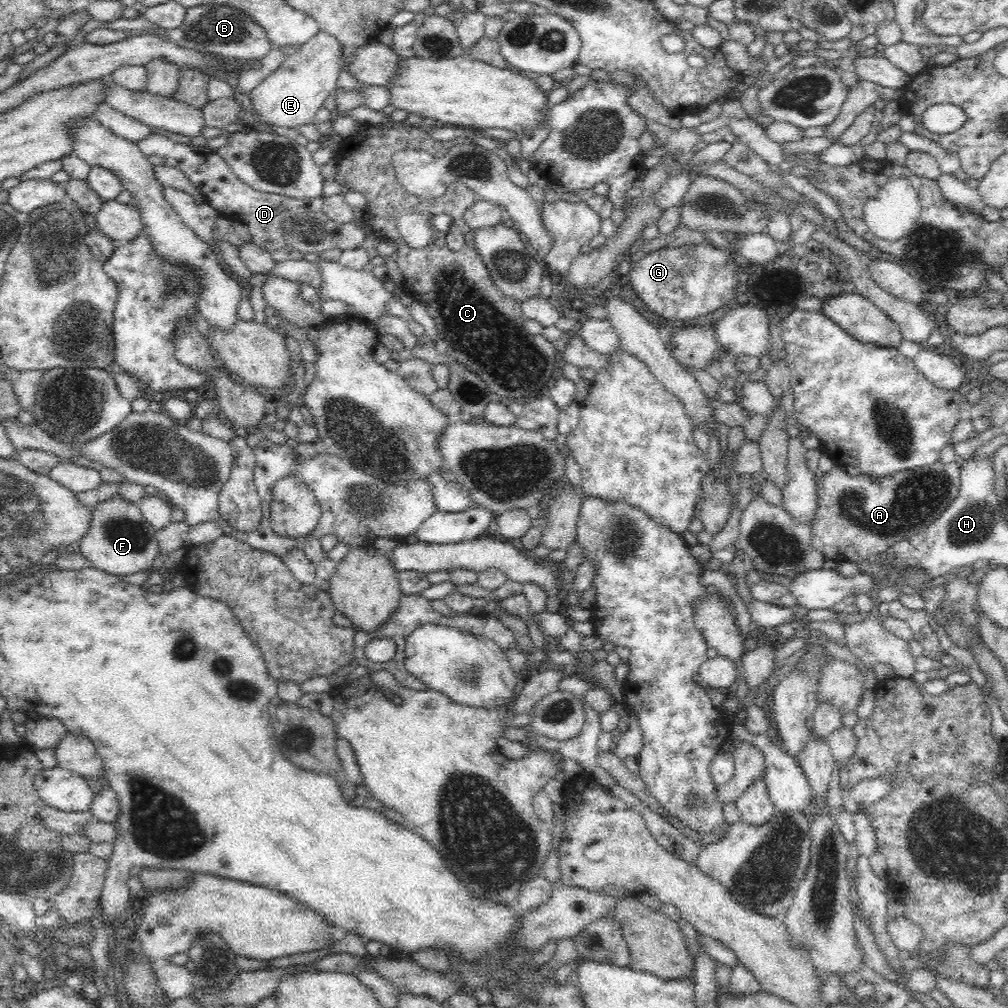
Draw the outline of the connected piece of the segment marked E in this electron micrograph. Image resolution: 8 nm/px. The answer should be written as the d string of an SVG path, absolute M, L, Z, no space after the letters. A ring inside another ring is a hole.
M320 31L292 56L286 57L281 65L249 94L252 106L258 112L258 121L298 129L306 123L313 123L323 102L337 89L342 72L346 48L327 32Z

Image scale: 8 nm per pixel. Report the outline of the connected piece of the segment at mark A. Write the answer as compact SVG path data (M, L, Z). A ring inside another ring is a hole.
M939 460L927 467L900 471L887 479L874 479L858 475L850 477L840 470L840 465L820 477L817 483L820 508L811 526L812 545L826 560L843 559L874 564L877 558L893 544L928 528L958 496L961 485L961 462L943 463Z

